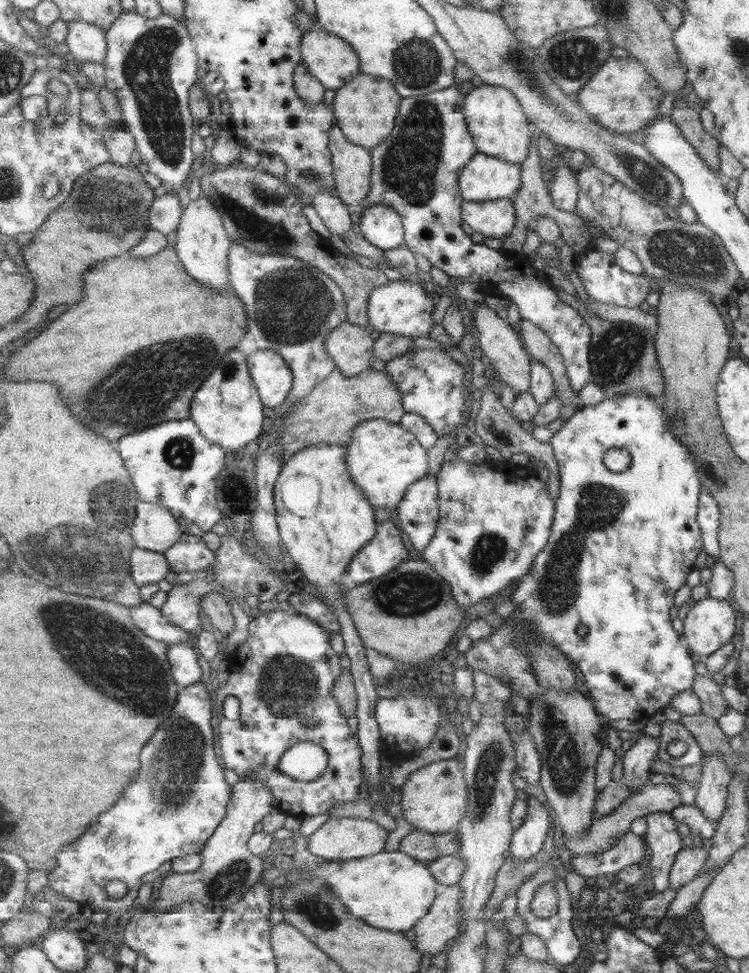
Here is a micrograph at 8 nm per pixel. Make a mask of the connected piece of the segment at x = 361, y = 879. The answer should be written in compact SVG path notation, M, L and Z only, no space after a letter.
M277 830L277 838L293 838L292 848L294 869L291 878L295 881L321 878L335 888L335 894L351 908L351 914L367 920L367 924L383 930L411 930L421 920L434 904L437 898L437 882L431 875L426 863L414 856L396 851L383 851L368 857L332 861L317 856L308 847L308 837L301 832Z

